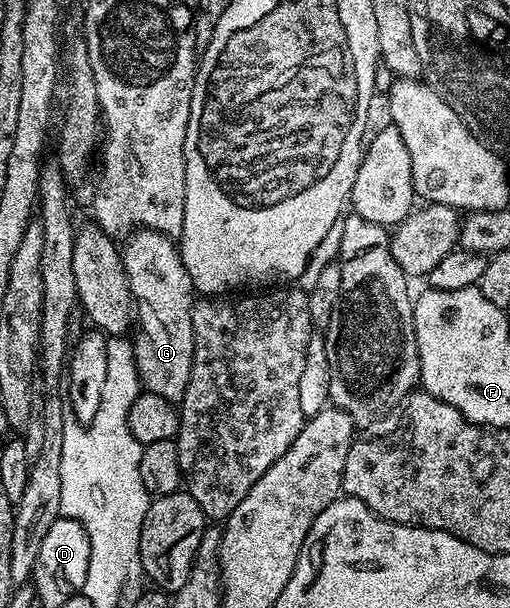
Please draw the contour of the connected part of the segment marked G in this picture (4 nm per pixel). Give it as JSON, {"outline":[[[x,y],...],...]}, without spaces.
{"outline":[[[138,228],[125,242],[121,247],[122,263],[136,303],[136,322],[142,325],[142,331],[132,338],[139,383],[149,393],[164,396],[175,404],[181,403],[188,388],[194,355],[194,285],[182,263],[179,247],[171,235],[162,234],[159,230]]]}

